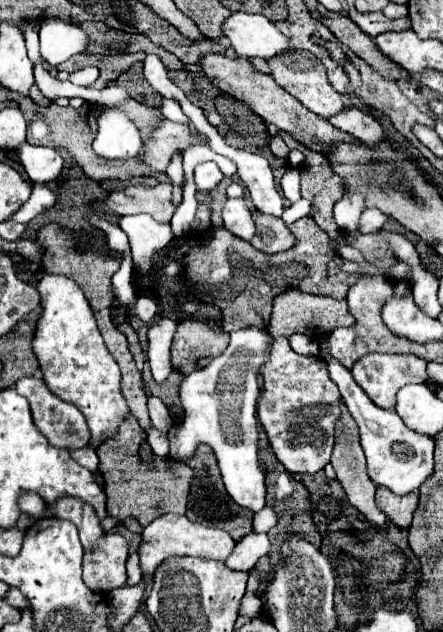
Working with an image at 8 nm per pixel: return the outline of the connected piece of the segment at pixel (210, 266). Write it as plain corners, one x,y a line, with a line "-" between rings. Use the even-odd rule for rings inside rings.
312,216
290,224
290,230
296,234
294,248
274,256
260,252
250,242
236,238
224,228
210,228
210,242
206,246
184,248
182,260
186,264
186,276
192,282
192,294
196,294
198,300
216,304
222,310
224,332
246,326
268,328
272,302
286,290
298,288
302,292
342,300
346,298
348,288
362,278
360,274
346,274
340,270
346,260
332,250
328,242
330,238

